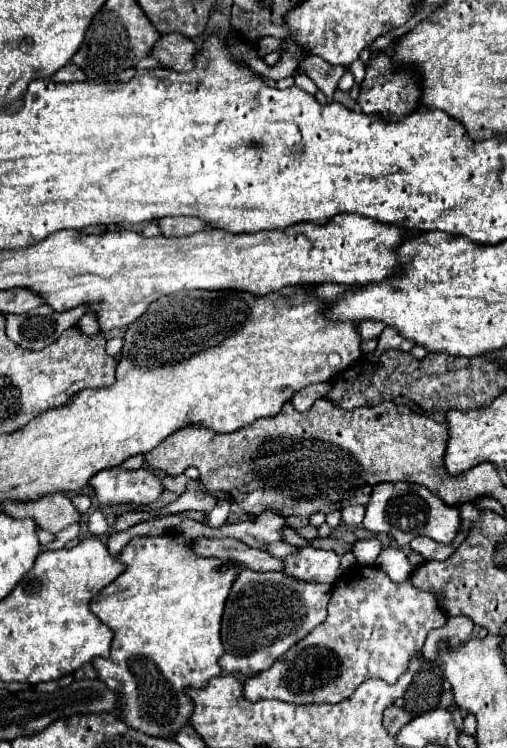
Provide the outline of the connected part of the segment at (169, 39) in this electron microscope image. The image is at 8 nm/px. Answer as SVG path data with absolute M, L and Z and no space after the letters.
M172 32L160 38L156 48L152 50L152 56L162 62L164 68L172 68L176 72L188 72L194 68L194 54L196 48L190 44L190 50L186 54L186 36Z

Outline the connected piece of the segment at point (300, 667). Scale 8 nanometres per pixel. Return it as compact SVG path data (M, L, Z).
M354 566L354 568L346 570L346 572L338 578L338 582L334 584L334 588L332 588L332 600L330 600L330 604L328 604L328 616L326 616L326 620L324 620L322 624L318 624L312 634L308 634L304 640L300 640L300 644L294 644L294 646L288 650L288 656L286 656L286 658L276 660L276 664L272 664L272 668L268 668L268 670L264 670L264 672L260 672L260 674L248 678L246 684L244 684L244 696L246 696L248 700L270 700L270 698L274 698L274 700L296 702L296 704L310 704L310 702L318 702L318 704L324 704L324 702L326 702L326 704L338 704L338 702L350 698L352 692L354 692L364 680L368 680L368 678L380 678L380 680L384 680L384 682L388 682L388 684L394 684L394 682L408 670L412 656L422 654L422 646L424 646L424 640L426 640L428 632L430 632L432 628L444 626L444 624L446 624L446 616L444 616L442 610L438 608L434 594L424 592L424 590L418 590L410 580L396 584L396 582L392 582L392 580L388 578L388 574L386 574L384 570L380 570L380 568L376 568L376 566Z

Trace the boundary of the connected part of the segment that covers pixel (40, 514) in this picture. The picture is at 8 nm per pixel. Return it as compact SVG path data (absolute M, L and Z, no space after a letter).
M48 494L34 502L4 502L4 512L12 518L32 518L38 528L58 534L66 526L80 522L82 514L76 510L76 506L70 502L64 494Z

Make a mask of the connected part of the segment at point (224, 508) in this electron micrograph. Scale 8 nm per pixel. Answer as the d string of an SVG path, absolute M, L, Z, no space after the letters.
M218 500L218 504L202 518L202 524L208 524L210 528L220 528L228 522L230 516L230 500Z

